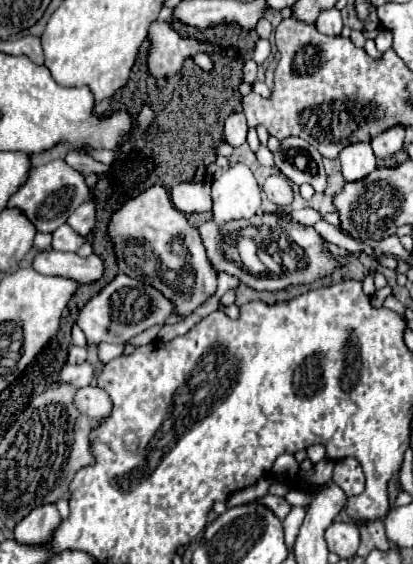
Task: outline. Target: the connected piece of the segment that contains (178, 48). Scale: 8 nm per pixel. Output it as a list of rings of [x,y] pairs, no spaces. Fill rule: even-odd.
[[[153,22],[149,30],[149,40],[151,48],[147,64],[151,74],[159,76],[175,76],[181,70],[185,58],[189,58],[195,52],[213,50],[213,44],[181,38],[167,22]]]

